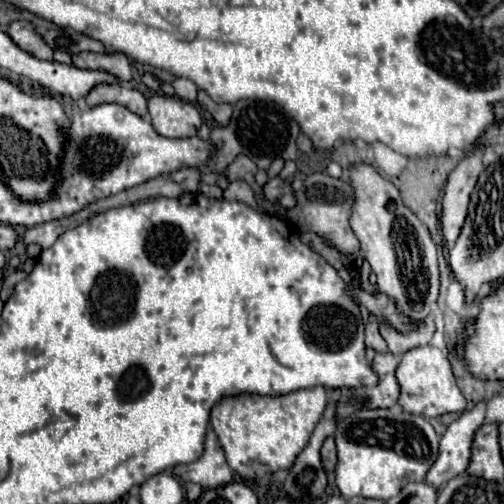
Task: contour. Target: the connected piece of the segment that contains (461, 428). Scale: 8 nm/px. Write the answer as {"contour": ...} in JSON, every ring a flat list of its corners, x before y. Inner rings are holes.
{"contour":[[478,403,472,411,464,411,458,421,454,421,444,437,440,439,440,455,432,469,426,473,424,483,440,489,452,477,466,471,470,461,470,445,476,429,484,423,486,403]]}

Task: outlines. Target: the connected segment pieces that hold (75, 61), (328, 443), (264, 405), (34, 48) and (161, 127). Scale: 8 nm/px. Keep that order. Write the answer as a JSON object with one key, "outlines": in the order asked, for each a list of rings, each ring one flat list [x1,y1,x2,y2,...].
{"outlines":[[[84,51,78,55,72,55,72,65,80,67,80,69,102,69,102,71,116,75,120,81,130,81,130,77,132,77,132,67,130,67,126,55,118,53,118,51,110,51,110,53]],[[326,437,322,443,322,463,326,471,334,471,336,467,336,443,334,437]],[[322,385,276,397,244,393,220,399,212,407,210,425,220,439,228,465,244,479,260,479,294,463,294,457,306,447,324,407,326,389]],[[12,21,8,27,6,27,6,33,10,35,10,39,20,47,24,49,26,53,38,57,38,59,48,59,52,61,52,49,36,35,34,27,28,23,28,21]],[[152,95,148,101,154,129,164,137,194,137,202,125,202,115,196,105,184,103,178,97]]]}

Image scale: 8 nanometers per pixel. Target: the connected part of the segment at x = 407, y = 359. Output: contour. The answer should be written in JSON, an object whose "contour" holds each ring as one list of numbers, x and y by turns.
{"contour":[[432,345,416,347,416,349,410,349,408,353,404,353,402,361,396,367,396,379,398,379,398,385,400,385,398,405,406,413,424,415,424,417,430,419,430,417,438,417,438,415,444,415,444,413,466,409,466,399,462,397,460,389,456,387,448,357]]}

